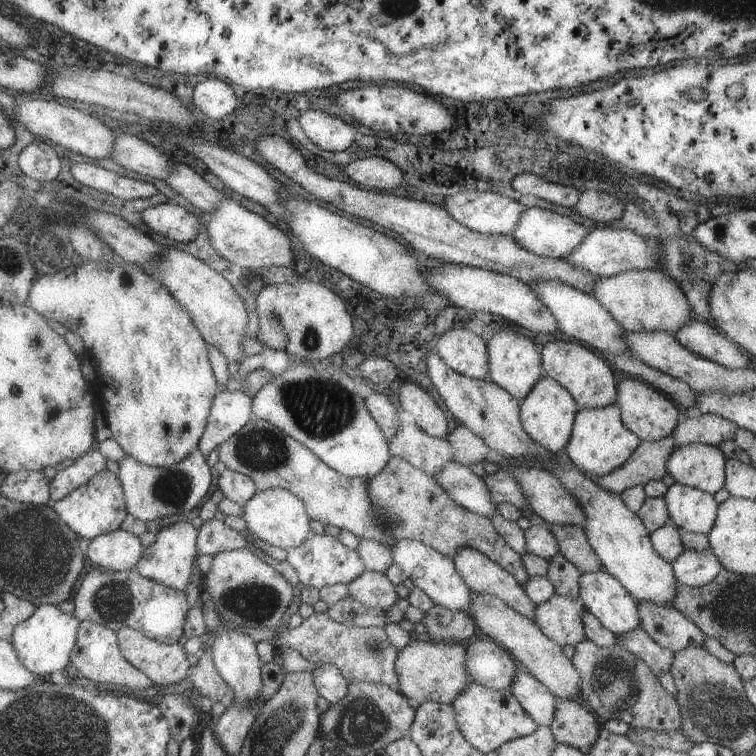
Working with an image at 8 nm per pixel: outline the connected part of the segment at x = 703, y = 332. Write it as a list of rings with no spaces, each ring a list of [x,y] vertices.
[[[699,318],[689,320],[675,332],[675,340],[707,360],[720,364],[728,369],[752,369],[753,358],[726,336],[723,336],[713,325]]]

